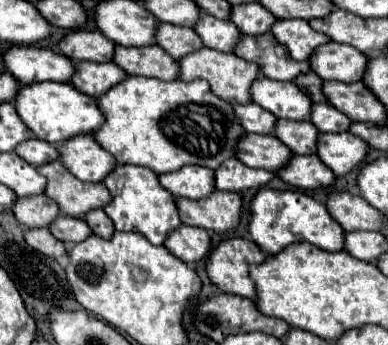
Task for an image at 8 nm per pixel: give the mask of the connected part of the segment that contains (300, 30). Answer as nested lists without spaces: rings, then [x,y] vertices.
[[[278,20],[272,26],[272,34],[280,44],[288,46],[290,56],[296,60],[310,60],[312,50],[330,42],[326,34],[312,30],[306,20]]]

